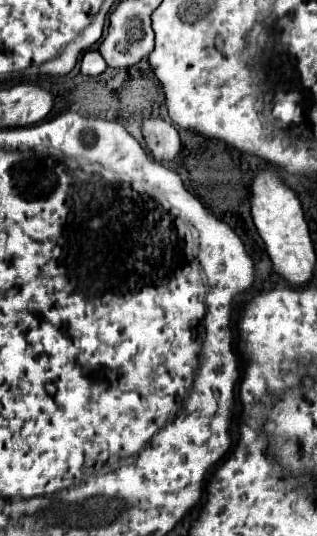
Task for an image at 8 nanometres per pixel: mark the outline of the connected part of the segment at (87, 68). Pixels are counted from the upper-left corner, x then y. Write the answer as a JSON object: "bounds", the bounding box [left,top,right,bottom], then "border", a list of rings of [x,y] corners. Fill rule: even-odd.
{"bounds":[80,51,106,77],"border":[[[86,51],[84,53],[82,63],[80,63],[80,73],[82,75],[96,77],[96,75],[104,73],[104,69],[106,69],[106,63],[102,61],[102,55],[98,51]]]}

